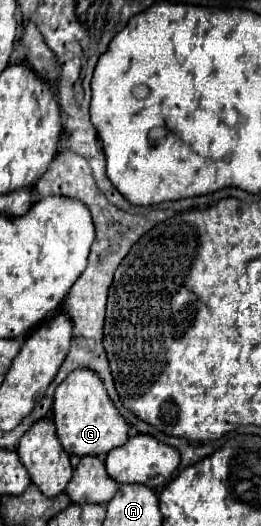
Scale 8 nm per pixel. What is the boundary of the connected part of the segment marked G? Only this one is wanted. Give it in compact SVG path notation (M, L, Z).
M74 370L68 378L56 388L52 404L52 420L56 424L56 434L66 454L76 456L100 456L104 458L112 448L126 444L128 440L128 422L118 414L114 402L108 398L100 378L86 370Z

